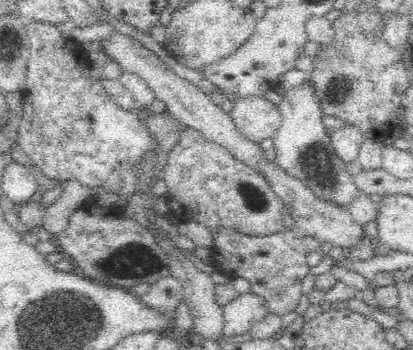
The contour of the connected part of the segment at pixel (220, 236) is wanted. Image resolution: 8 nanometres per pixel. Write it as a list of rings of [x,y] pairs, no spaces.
[[[223,227],[214,228],[211,234],[214,240],[211,264],[216,271],[231,278],[245,278],[250,282],[250,290],[264,298],[269,313],[283,316],[295,311],[303,294],[303,278],[309,274],[307,255],[313,251],[321,253],[321,241],[297,229],[287,228],[283,232],[262,237],[243,235]]]

